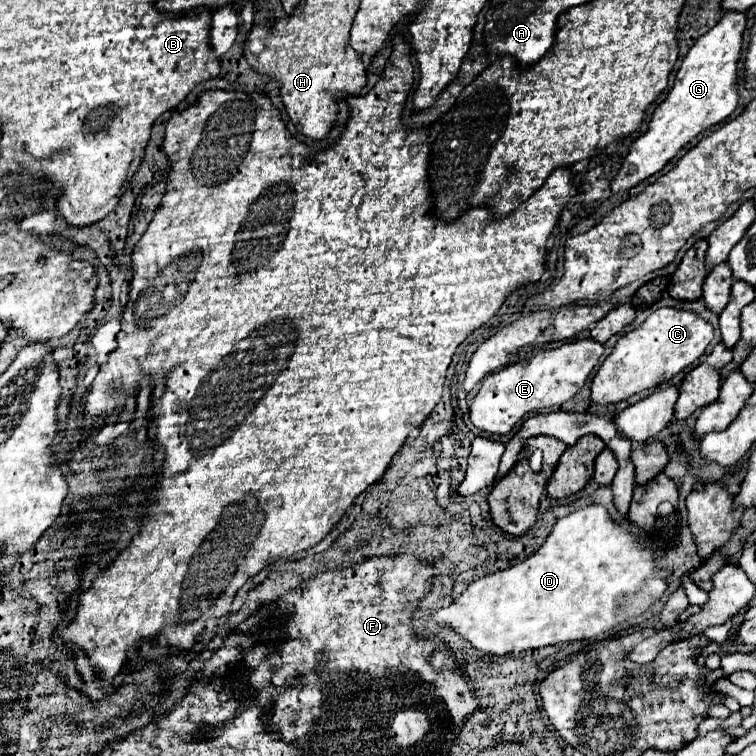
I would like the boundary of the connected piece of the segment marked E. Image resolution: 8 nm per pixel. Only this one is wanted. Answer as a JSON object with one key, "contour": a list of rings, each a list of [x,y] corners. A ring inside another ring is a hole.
{"contour":[[[592,338],[566,342],[552,350],[542,350],[528,360],[510,364],[482,380],[482,386],[472,400],[470,420],[476,428],[490,434],[508,434],[528,412],[564,404],[580,392],[592,368],[604,354],[604,346]]]}

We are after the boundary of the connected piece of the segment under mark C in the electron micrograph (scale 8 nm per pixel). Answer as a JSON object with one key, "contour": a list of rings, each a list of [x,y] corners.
{"contour":[[[664,306],[654,310],[640,328],[624,334],[612,354],[602,362],[592,380],[592,400],[598,404],[616,404],[632,394],[656,388],[694,364],[712,340],[712,326],[700,314]]]}

